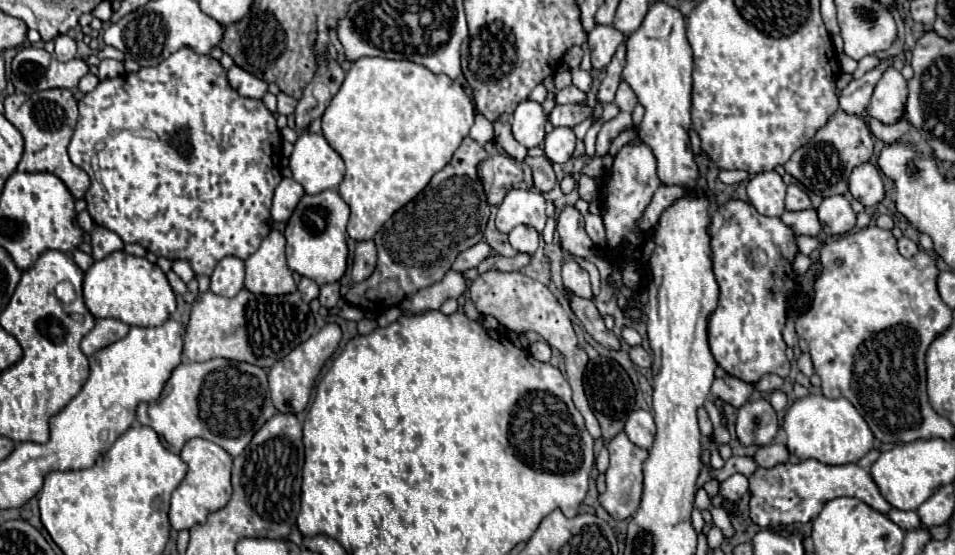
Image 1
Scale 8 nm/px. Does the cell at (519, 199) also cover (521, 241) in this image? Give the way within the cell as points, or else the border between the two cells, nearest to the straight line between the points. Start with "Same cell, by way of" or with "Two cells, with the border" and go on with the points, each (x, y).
Two cells, with the border (508, 235), (508, 233), (511, 232), (513, 228), (516, 228), (520, 225), (531, 226), (531, 228), (537, 230), (537, 232), (541, 235)

